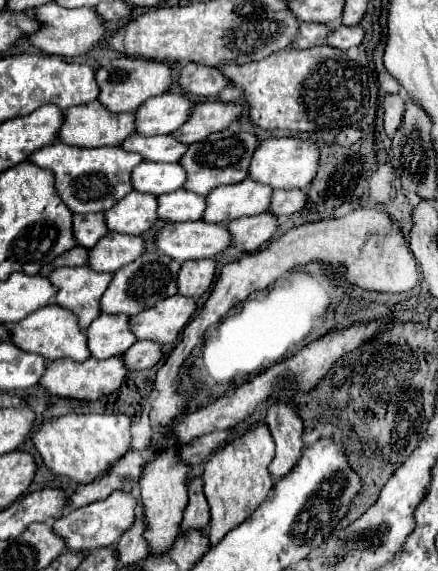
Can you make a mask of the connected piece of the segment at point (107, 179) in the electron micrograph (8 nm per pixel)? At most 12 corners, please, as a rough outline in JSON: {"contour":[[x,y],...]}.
{"contour":[[44,145],[54,173],[72,213],[100,213],[132,191],[142,161],[120,147]]}

